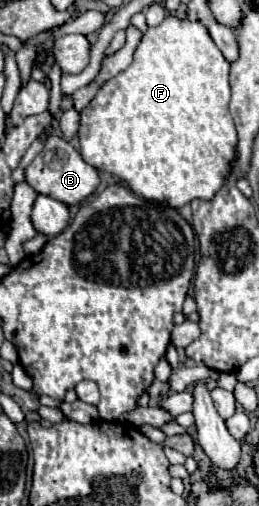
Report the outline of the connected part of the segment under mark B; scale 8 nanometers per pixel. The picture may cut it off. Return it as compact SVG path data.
M49 137L45 141L45 149L31 161L31 165L25 169L25 181L39 193L53 197L57 201L63 201L67 205L77 205L83 199L87 199L99 185L97 169L87 165L75 147L61 139L61 137Z

